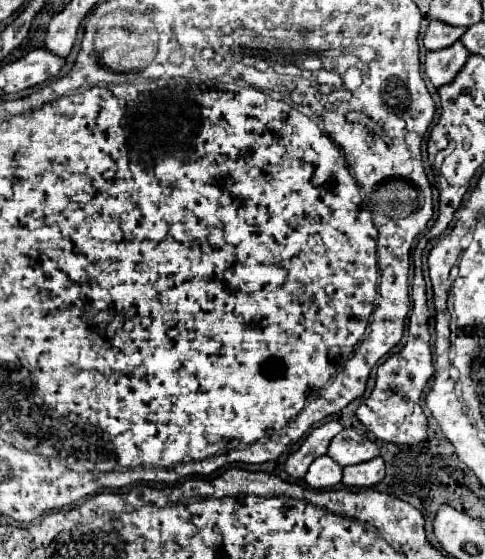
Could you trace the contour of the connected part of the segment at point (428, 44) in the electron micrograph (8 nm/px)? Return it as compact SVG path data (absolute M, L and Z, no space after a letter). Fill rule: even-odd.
M430 21L426 37L424 37L424 47L428 51L436 51L442 47L452 45L456 39L460 39L460 35L466 29L454 29L452 25L442 25L442 21Z

